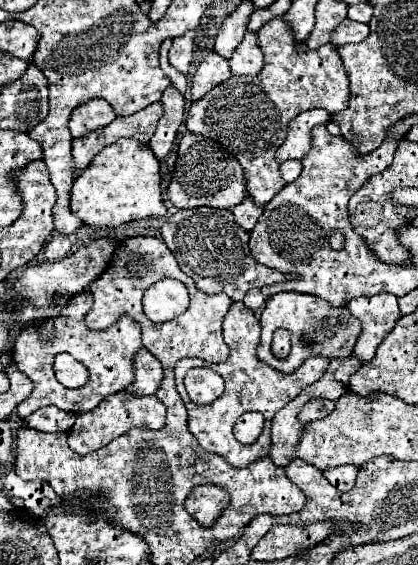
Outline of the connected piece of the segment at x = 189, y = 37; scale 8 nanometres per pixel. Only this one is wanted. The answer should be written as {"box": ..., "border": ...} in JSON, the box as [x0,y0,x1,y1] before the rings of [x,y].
{"box":[170,30,196,74],"border":[[[188,30],[184,36],[174,38],[174,46],[170,50],[170,64],[180,70],[182,74],[188,74],[188,66],[192,60],[192,40],[194,40],[196,32]]]}

